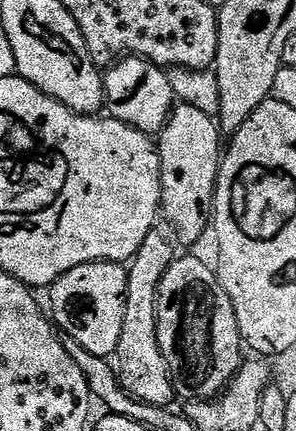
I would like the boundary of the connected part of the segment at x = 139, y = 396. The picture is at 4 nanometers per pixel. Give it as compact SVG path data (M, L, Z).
M162 230L151 231L149 237L145 237L145 241L141 241L141 249L137 249L135 256L129 260L129 266L127 267L127 296L125 297L125 321L121 321L121 341L117 341L114 358L116 360L119 359L119 367L117 363L119 384L131 398L154 407L170 408L174 404L171 402L176 402L177 396L175 386L171 380L171 374L169 373L169 365L165 361L165 353L161 353L161 341L157 337L157 305L159 304L159 286L165 277L167 266L175 262L177 252L175 252L176 244L173 242L172 236L166 230L163 230L164 232Z

